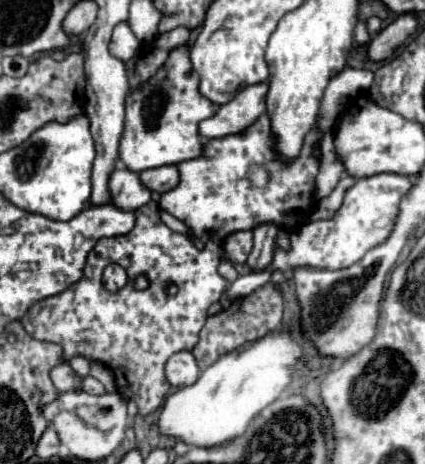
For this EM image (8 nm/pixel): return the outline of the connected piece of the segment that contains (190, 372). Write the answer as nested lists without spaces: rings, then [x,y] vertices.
[[[190,351],[174,353],[166,363],[166,377],[172,387],[192,385],[198,379],[198,365]]]

